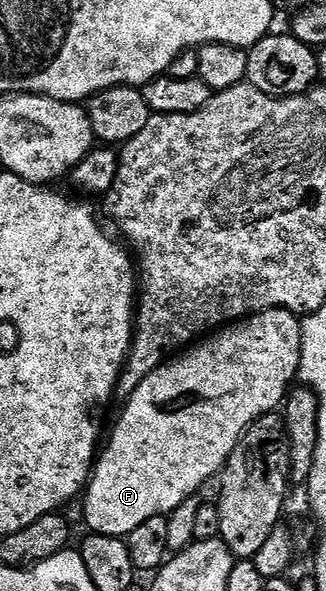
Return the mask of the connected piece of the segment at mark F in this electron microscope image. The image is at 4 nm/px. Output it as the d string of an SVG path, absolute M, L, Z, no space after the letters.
M263 309L260 313L253 313L241 320L225 324L215 331L209 332L203 339L187 346L183 351L169 356L142 383L138 383L135 391L123 402L124 410L120 413L120 422L112 429L108 437L108 446L103 446L102 452L94 462L91 477L82 494L84 501L84 521L93 533L110 535L111 537L127 538L134 527L146 523L146 519L154 519L172 513L182 503L186 503L194 495L199 494L200 488L208 480L215 478L220 470L228 463L228 456L234 451L234 447L240 441L248 428L264 413L270 413L281 408L282 402L287 398L289 389L293 388L300 371L300 352L302 351L302 331L300 330L301 318L291 313L288 309Z

